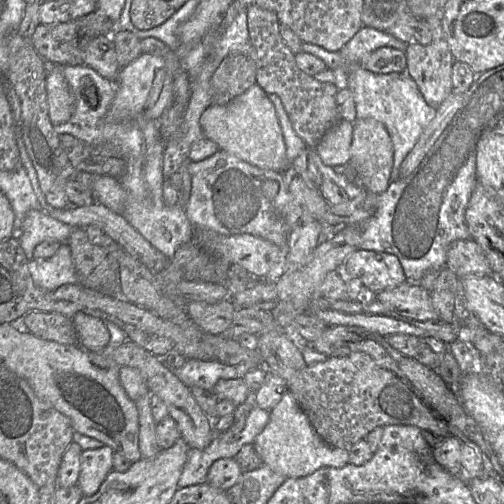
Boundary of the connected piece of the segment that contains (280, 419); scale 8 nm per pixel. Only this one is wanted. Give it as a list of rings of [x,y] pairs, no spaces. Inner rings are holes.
[[[289,391],[269,411],[269,421],[253,444],[263,464],[286,478],[304,477],[322,467],[344,467],[349,462],[349,450],[325,443]]]

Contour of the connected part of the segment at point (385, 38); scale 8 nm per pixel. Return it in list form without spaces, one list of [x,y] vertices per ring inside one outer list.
[[[364,25],[340,53],[347,62],[361,65],[369,54],[384,47],[406,51],[408,44],[387,32]]]

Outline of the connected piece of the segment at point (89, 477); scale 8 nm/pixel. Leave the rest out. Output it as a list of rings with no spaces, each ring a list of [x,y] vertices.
[[[109,446],[83,450],[80,456],[80,473],[77,486],[83,497],[95,494],[108,473],[113,469],[114,450]]]

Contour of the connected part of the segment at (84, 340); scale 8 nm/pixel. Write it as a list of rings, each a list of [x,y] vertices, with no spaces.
[[[78,312],[72,317],[79,344],[87,351],[98,353],[110,341],[105,322],[94,316]]]

